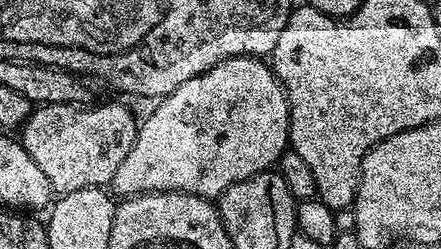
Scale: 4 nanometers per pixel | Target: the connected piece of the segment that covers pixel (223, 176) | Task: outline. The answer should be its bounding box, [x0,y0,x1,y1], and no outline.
[112,56,290,198]

